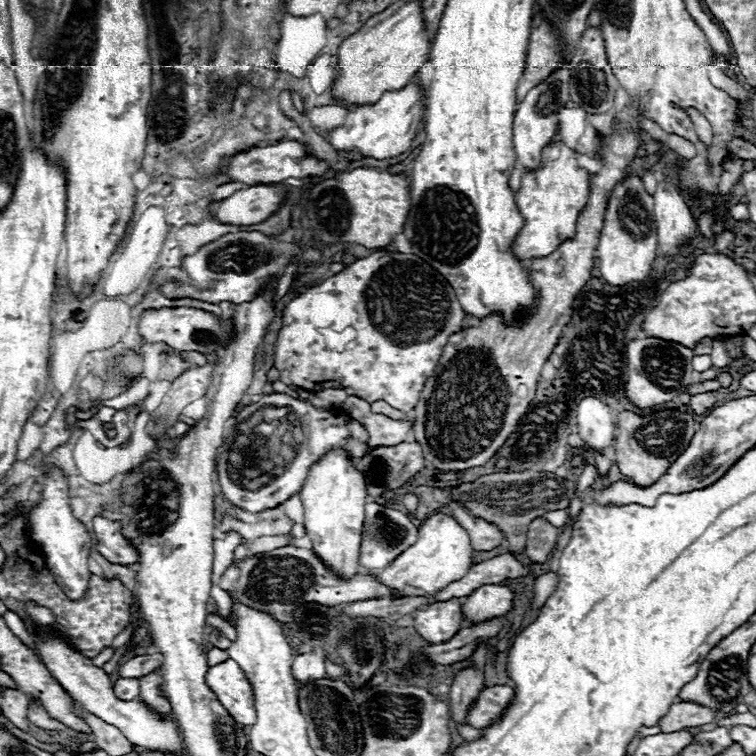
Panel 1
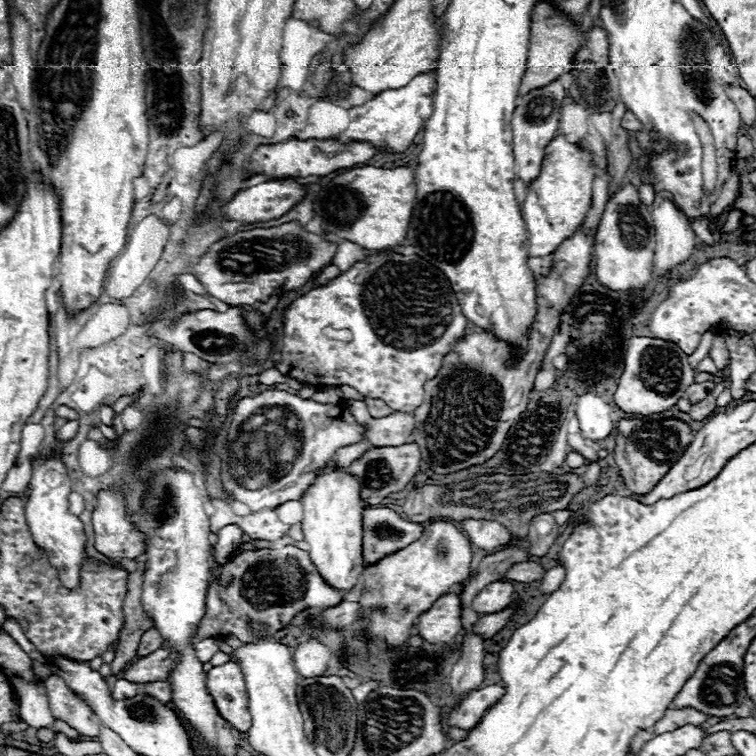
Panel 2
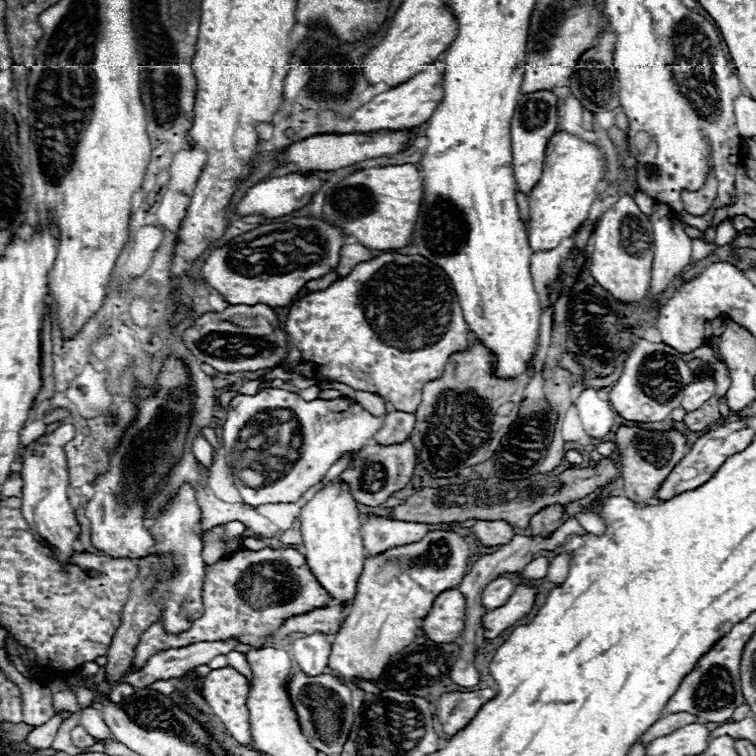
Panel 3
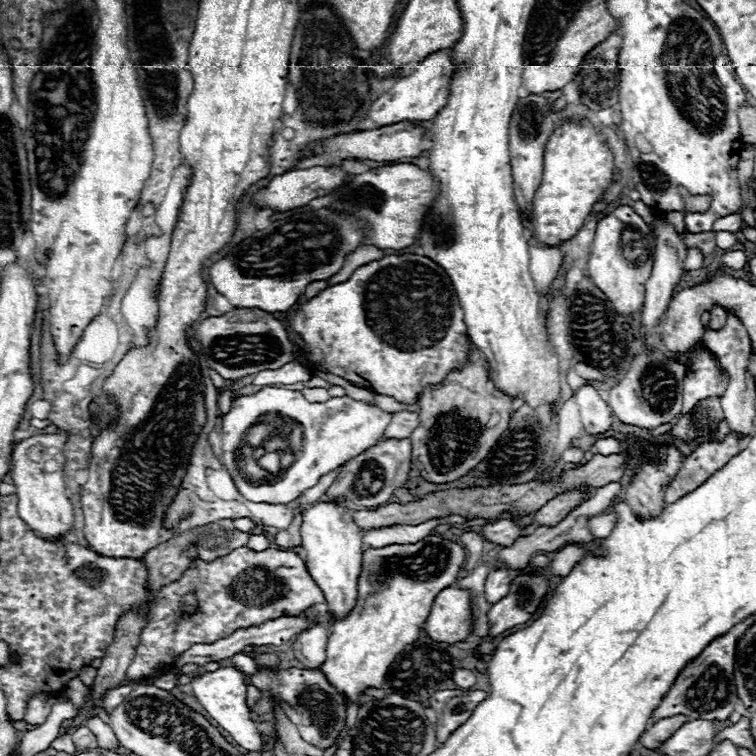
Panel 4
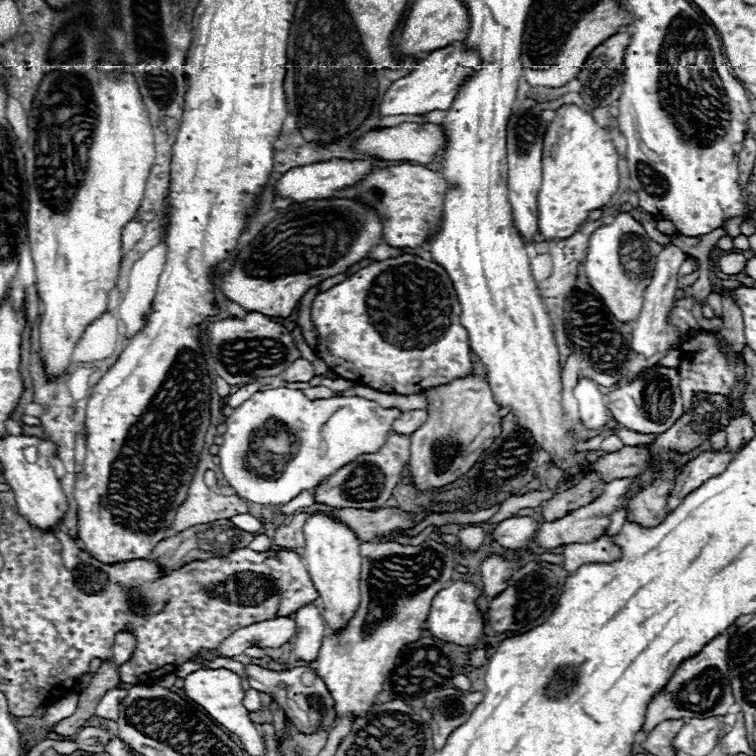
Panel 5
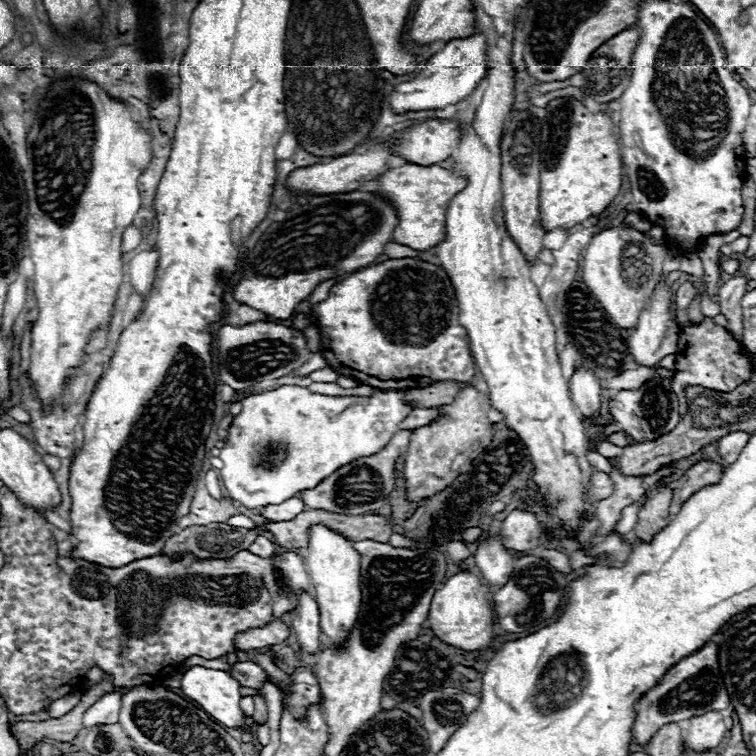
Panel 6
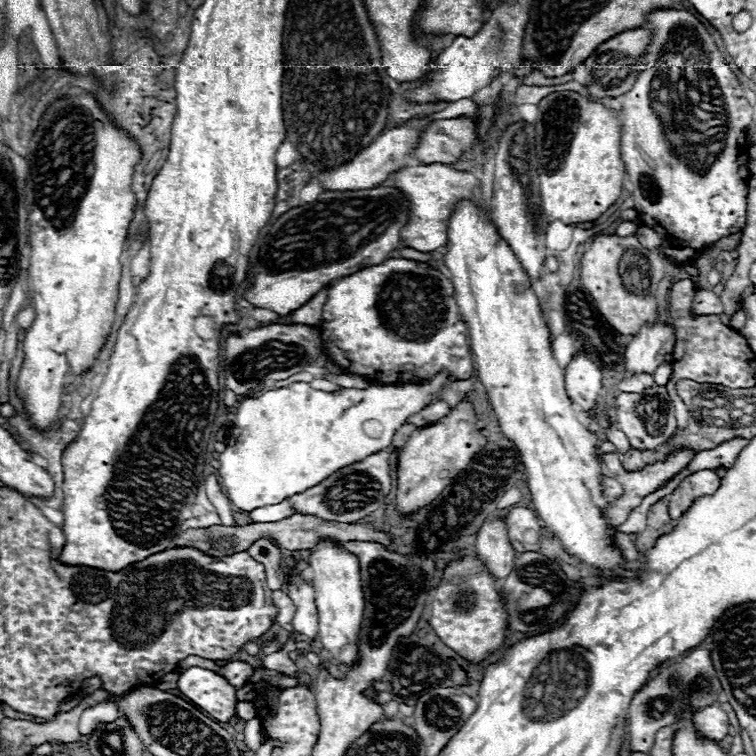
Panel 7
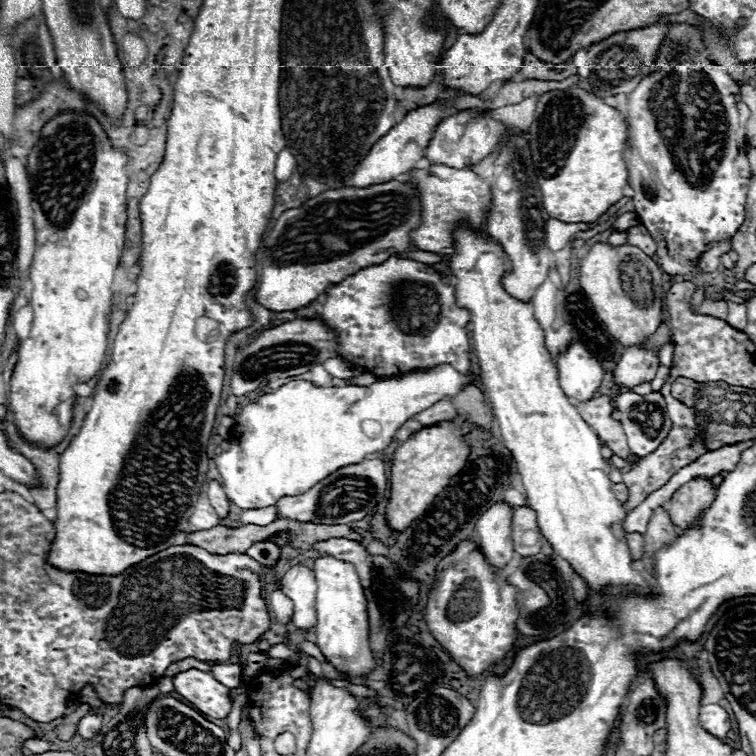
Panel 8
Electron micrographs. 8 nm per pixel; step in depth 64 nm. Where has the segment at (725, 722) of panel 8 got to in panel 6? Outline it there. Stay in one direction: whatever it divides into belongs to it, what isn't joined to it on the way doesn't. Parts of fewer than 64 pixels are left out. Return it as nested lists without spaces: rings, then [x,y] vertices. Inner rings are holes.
[[[708,712],[706,716],[690,718],[690,728],[684,736],[684,746],[696,752],[712,750],[724,740],[726,730],[728,728],[724,726],[720,712]]]

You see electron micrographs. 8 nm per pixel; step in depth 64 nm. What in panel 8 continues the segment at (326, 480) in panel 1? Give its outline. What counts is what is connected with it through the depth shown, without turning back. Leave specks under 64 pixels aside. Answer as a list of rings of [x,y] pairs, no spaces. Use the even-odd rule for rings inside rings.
[[[320,554],[314,560],[314,578],[318,584],[316,592],[316,644],[340,672],[356,676],[370,676],[374,660],[366,644],[366,596],[352,562],[338,560],[330,554]]]

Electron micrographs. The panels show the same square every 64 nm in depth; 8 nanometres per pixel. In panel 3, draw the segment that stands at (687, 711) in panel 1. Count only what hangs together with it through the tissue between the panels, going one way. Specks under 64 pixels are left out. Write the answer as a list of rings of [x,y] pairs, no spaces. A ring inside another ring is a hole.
[[[690,712],[666,714],[666,716],[662,716],[658,722],[654,722],[654,724],[648,728],[648,732],[642,736],[642,742],[648,744],[650,740],[654,740],[654,738],[658,738],[658,736],[666,736],[666,734],[670,734],[670,732],[674,732],[674,730],[686,726],[686,724],[692,724],[692,722],[698,722],[698,716],[694,716],[694,714],[690,714]]]

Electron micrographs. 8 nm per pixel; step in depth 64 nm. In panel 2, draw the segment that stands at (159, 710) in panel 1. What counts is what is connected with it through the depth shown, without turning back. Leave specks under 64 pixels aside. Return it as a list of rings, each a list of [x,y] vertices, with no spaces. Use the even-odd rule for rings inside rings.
[[[146,682],[146,684],[142,684],[142,692],[146,696],[156,698],[162,704],[168,704],[170,698],[172,698],[172,692],[170,692],[170,684],[168,682]]]

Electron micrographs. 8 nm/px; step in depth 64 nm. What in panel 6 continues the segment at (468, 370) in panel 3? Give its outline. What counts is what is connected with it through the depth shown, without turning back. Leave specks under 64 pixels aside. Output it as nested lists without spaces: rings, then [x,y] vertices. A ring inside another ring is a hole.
[[[460,382],[456,398],[440,408],[442,412],[436,420],[412,430],[408,452],[404,458],[404,480],[408,500],[422,500],[434,496],[436,492],[452,484],[460,474],[468,472],[476,454],[488,448],[492,442],[494,422],[488,420],[490,398],[476,390],[470,382]]]

